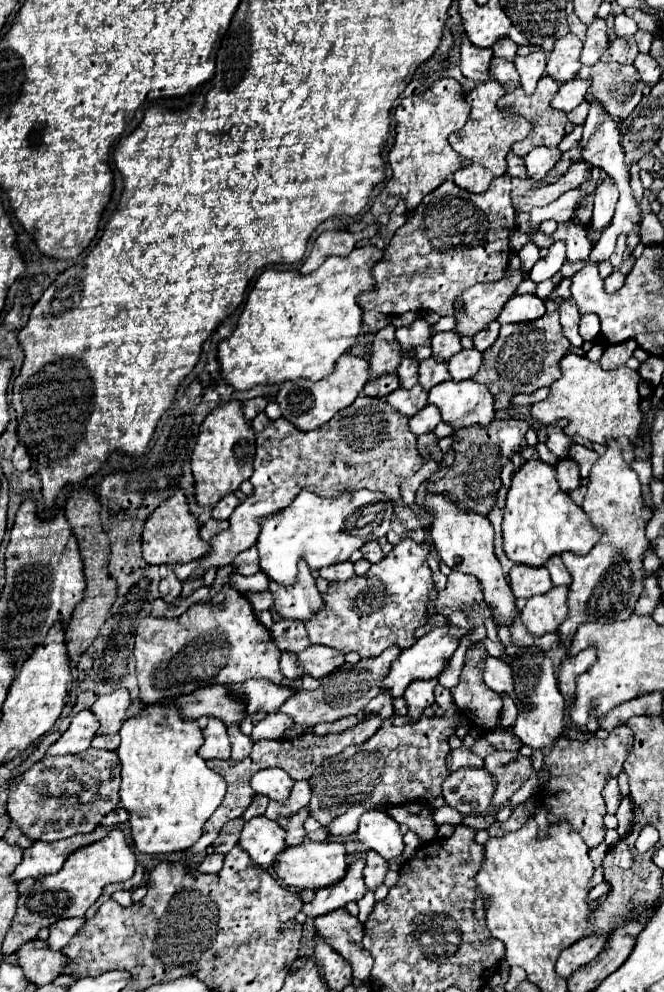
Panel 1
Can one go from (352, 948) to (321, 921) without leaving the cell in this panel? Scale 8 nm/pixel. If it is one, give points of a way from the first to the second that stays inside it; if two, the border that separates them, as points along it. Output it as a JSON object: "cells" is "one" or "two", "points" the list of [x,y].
{"cells":"one","points":[[349,946]]}

